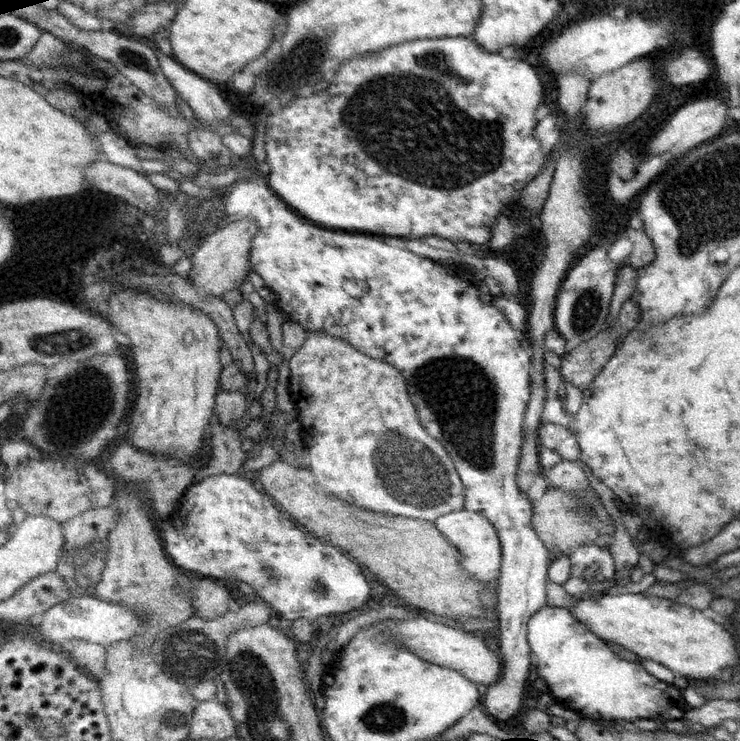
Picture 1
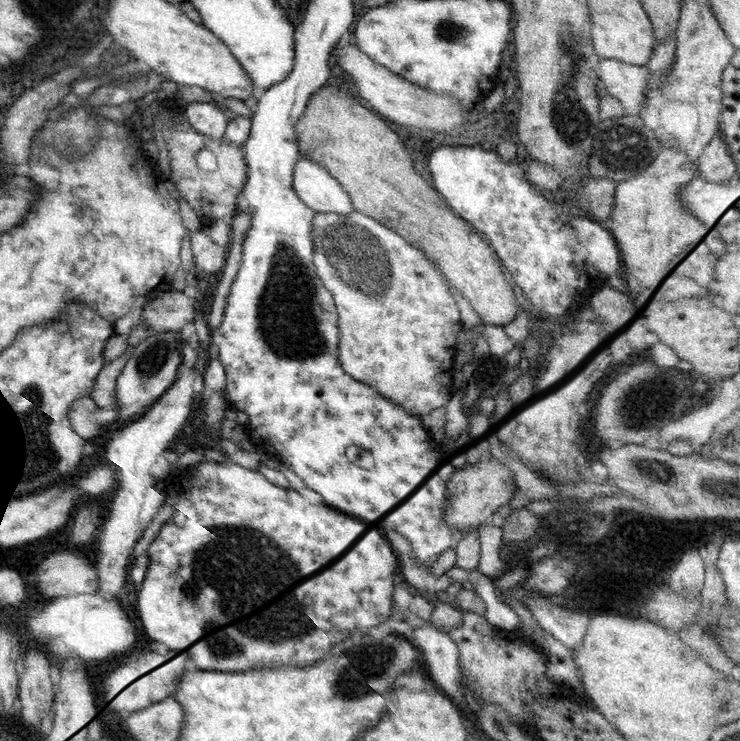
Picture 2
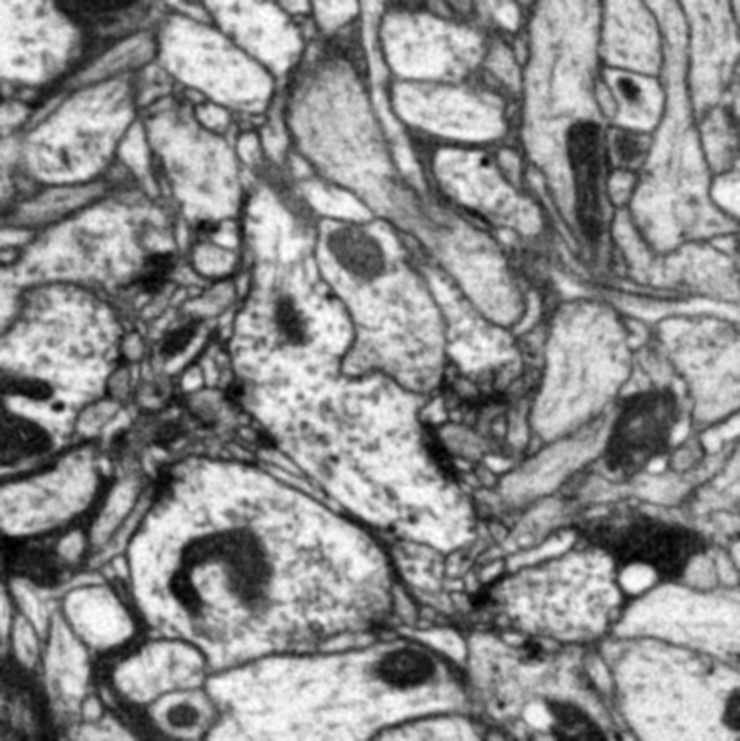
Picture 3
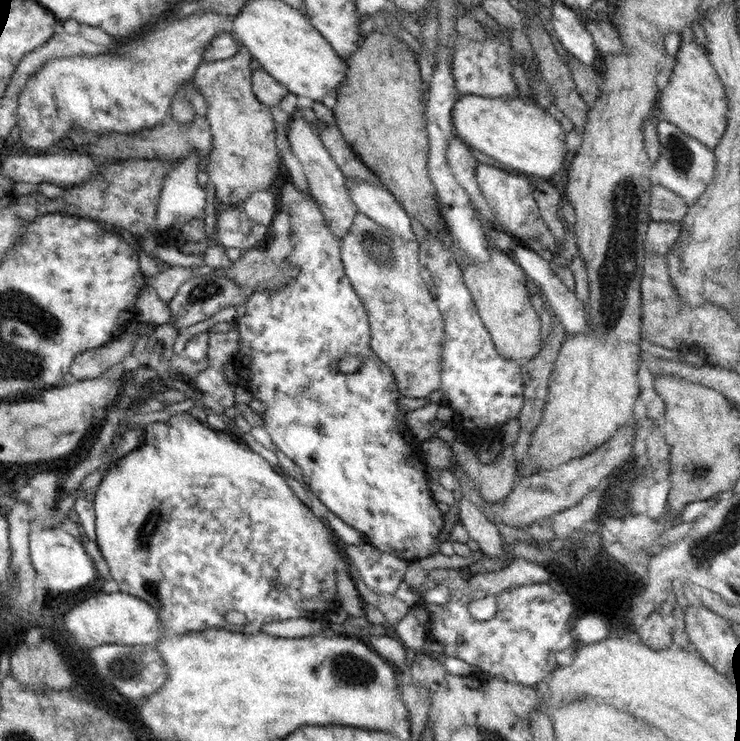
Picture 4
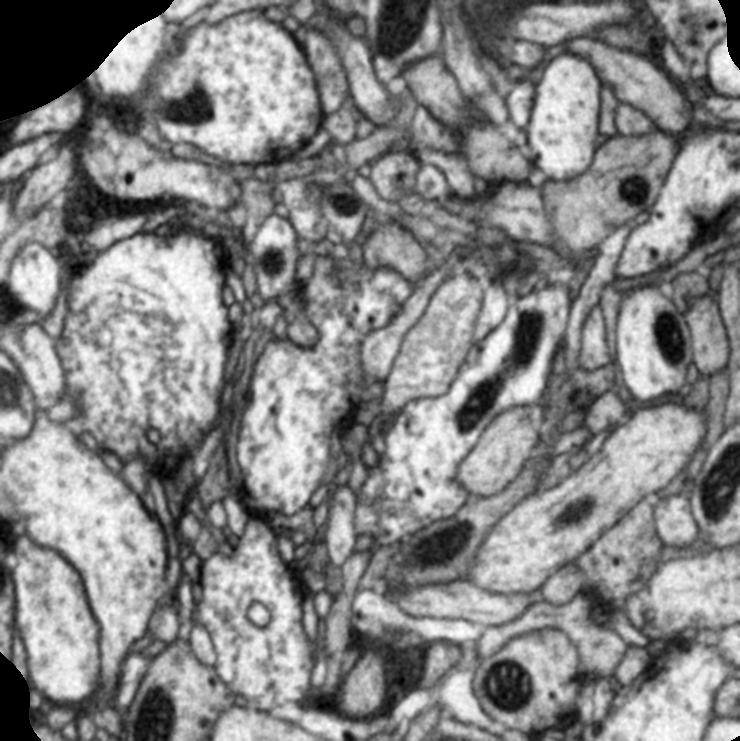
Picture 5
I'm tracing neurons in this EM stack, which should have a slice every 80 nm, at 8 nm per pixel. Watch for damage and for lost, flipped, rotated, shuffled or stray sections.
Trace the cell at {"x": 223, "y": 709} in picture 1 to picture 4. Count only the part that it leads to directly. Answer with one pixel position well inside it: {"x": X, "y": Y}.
{"x": 686, "y": 166}

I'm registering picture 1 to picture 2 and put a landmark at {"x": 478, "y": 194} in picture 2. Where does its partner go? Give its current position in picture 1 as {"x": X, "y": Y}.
{"x": 317, "y": 573}

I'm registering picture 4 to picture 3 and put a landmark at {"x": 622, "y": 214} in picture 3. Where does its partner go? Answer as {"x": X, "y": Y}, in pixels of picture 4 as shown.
{"x": 649, "y": 269}

